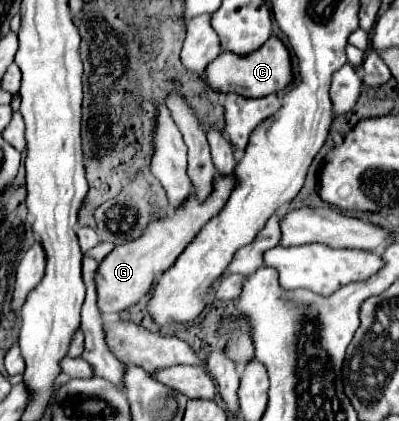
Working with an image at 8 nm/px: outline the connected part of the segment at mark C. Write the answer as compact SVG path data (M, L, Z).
M271 36L259 50L245 54L245 56L221 52L219 58L215 58L215 62L207 66L203 80L215 92L233 92L233 94L247 96L247 98L259 98L259 96L273 94L291 82L291 58L283 42Z

